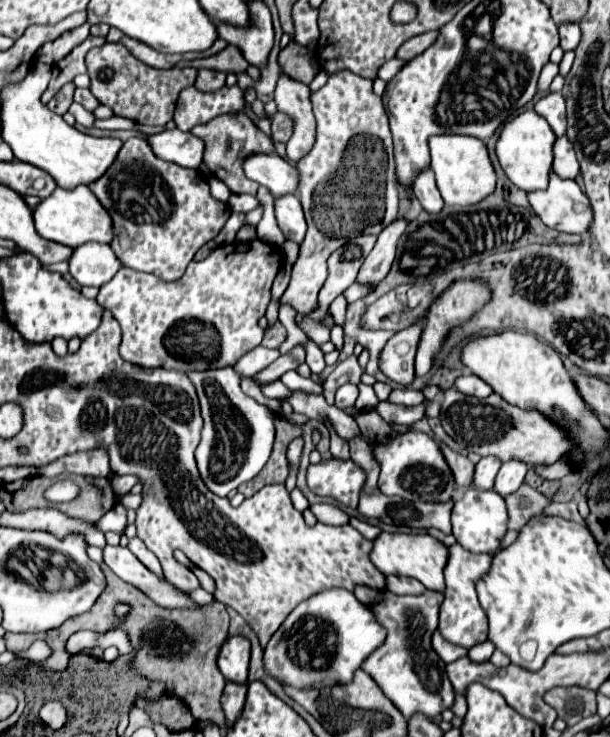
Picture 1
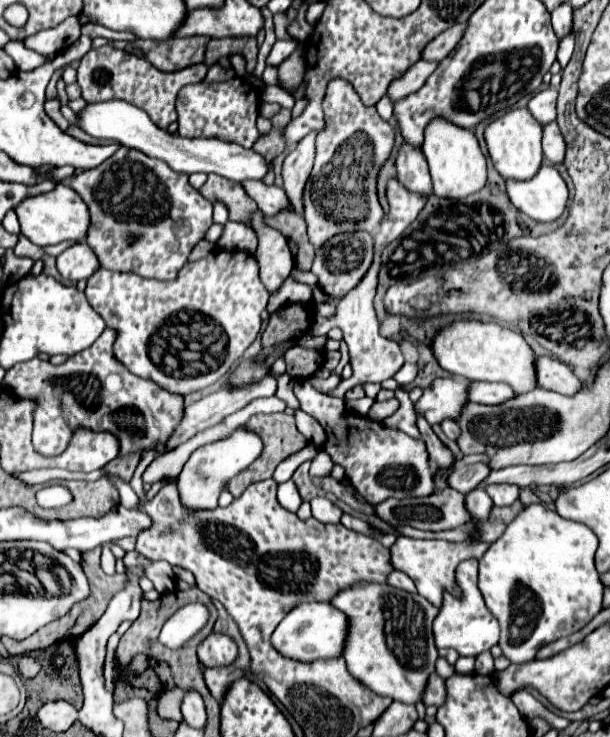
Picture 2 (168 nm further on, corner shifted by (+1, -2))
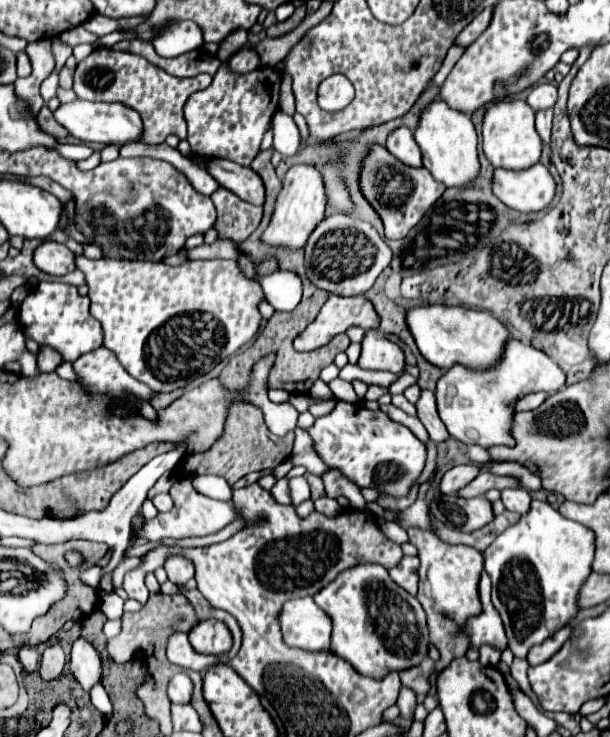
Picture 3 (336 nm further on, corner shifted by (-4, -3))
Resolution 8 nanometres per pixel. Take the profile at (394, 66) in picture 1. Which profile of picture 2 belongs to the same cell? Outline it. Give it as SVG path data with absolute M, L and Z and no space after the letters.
M426 60L416 62L412 68L408 68L402 74L402 78L396 78L396 82L392 82L392 86L388 88L388 98L390 100L400 100L400 98L416 92L418 88L422 88L426 78L436 70L436 66L438 64L426 62Z

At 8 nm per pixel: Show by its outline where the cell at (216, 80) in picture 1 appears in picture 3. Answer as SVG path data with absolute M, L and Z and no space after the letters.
M241 49L237 51L231 59L229 59L229 67L235 71L235 73L247 73L247 71L253 71L257 69L261 63L259 63L259 55L253 51L253 49Z

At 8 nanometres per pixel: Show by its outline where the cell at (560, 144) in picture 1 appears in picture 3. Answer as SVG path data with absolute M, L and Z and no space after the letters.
M545 109L545 111L537 111L535 113L537 133L541 135L543 143L551 141L551 119L553 119L553 109Z

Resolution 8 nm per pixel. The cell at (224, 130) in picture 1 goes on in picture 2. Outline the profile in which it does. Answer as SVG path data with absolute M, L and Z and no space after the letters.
M208 174L208 180L200 188L200 192L210 202L222 200L230 210L230 220L236 220L236 222L248 224L250 212L256 210L256 202L252 202L252 198L248 198L248 192L244 190L244 186L238 182L232 182L224 176Z

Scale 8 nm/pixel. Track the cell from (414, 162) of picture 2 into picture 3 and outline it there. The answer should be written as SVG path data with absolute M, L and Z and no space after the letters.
M397 127L387 137L387 149L405 165L409 167L421 167L421 151L413 139L413 131L409 127Z

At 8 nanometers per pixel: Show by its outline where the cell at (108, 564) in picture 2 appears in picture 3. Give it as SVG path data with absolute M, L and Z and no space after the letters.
M91 567L87 571L81 573L81 583L89 585L89 587L99 587L99 577L101 577L101 567Z

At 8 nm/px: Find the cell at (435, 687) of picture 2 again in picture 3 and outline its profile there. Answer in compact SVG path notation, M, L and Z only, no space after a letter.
M423 659L417 667L409 667L401 671L401 683L409 689L413 689L417 695L427 695L429 691L429 673L433 669L433 659Z

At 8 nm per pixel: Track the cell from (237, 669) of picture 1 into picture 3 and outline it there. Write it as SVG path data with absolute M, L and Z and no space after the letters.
M205 619L189 631L189 643L197 653L223 655L231 649L231 633L223 621Z

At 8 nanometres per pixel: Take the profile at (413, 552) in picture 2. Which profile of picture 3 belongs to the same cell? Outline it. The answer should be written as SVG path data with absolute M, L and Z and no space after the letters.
M409 527L409 541L419 549L419 593L417 599L425 607L427 623L429 623L429 639L439 649L439 659L435 661L433 675L447 667L453 659L467 653L471 647L469 637L463 633L463 627L469 617L481 615L481 601L477 593L479 577L483 571L483 555L465 545L449 545L439 541L429 531L423 531L419 527Z

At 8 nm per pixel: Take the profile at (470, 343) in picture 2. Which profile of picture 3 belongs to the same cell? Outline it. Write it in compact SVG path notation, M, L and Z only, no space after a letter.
M421 305L407 311L407 327L417 343L421 355L437 365L439 369L449 369L455 363L463 363L469 369L485 369L493 365L501 353L505 339L509 337L501 321L497 321L487 311L467 309L461 305Z

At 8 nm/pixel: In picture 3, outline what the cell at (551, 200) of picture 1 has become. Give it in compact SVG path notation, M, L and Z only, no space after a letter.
M535 163L525 171L493 169L491 187L497 199L521 213L545 209L555 195L555 181L541 163Z

